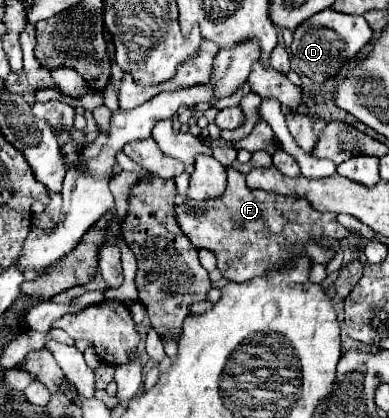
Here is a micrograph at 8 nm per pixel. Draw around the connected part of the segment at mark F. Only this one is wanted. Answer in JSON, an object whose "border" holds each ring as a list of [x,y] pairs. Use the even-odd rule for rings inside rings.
{"border":[[[227,168],[227,190],[219,200],[211,200],[211,202],[195,202],[191,200],[189,204],[181,204],[175,208],[177,214],[177,224],[181,226],[181,230],[189,236],[191,244],[195,248],[207,248],[215,254],[217,258],[217,268],[221,270],[221,274],[233,282],[245,282],[251,280],[255,276],[265,276],[271,270],[277,268],[287,268],[293,266],[293,262],[297,262],[297,258],[305,258],[305,244],[307,242],[315,242],[317,246],[325,248],[331,254],[337,254],[337,248],[329,248],[323,246],[323,238],[331,238],[331,240],[339,240],[343,242],[353,254],[363,250],[363,238],[359,234],[349,232],[347,228],[343,228],[333,214],[329,212],[317,212],[315,208],[311,208],[311,204],[305,198],[299,196],[281,196],[275,192],[265,192],[265,190],[251,190],[245,184],[245,176],[233,168]]]}

